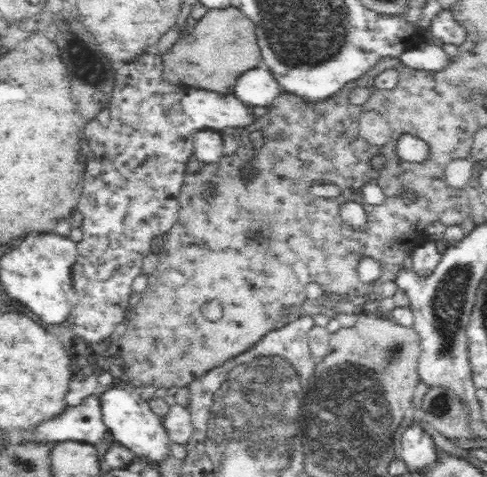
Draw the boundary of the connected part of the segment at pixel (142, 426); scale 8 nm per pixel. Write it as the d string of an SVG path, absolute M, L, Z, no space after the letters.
M129 380L113 382L109 389L105 389L98 397L101 419L113 439L131 449L137 456L147 456L158 461L169 454L171 444L167 432L161 423L161 416L150 410L147 401L141 397L141 391L136 383Z

